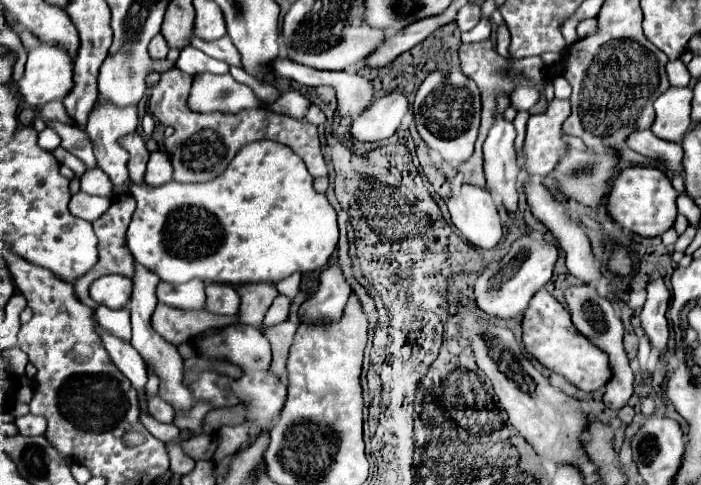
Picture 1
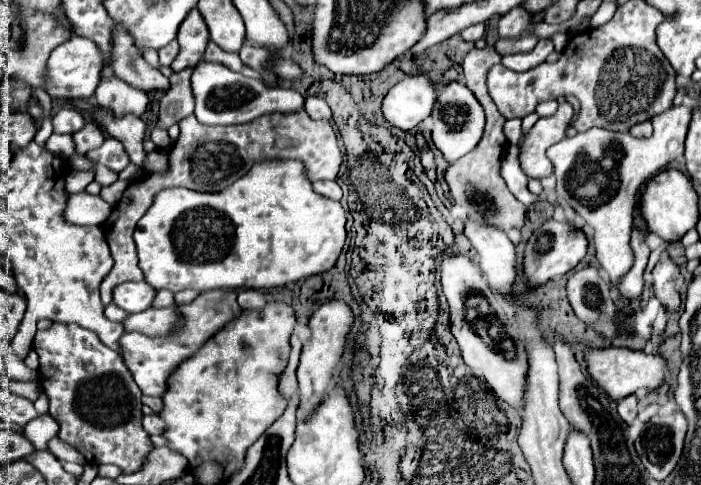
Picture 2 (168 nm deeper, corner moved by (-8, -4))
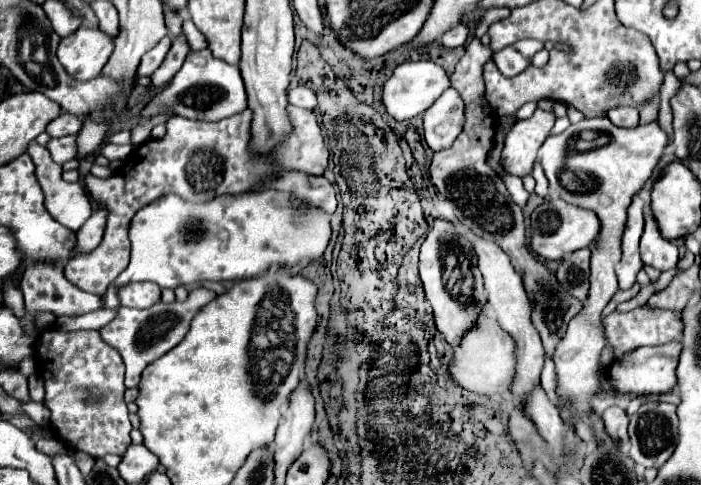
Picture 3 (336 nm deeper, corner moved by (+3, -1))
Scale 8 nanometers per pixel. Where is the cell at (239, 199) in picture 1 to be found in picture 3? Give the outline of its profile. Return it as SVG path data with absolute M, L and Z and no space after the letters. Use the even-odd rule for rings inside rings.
M271 188L259 192L249 190L239 196L217 196L205 204L189 204L189 200L181 200L181 196L169 194L147 204L133 216L129 226L129 240L131 262L103 296L105 308L119 306L115 284L147 280L159 284L161 288L177 288L199 284L203 280L247 280L257 278L271 268L293 268L299 264L315 262L323 256L331 240L331 216L327 212L321 212L321 208L309 208L305 200L297 200L297 196L293 196L291 192Z

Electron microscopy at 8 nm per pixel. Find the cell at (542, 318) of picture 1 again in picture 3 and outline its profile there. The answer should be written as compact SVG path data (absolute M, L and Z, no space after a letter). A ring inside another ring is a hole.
M669 342L665 346L645 346L629 352L621 360L613 360L607 368L609 382L619 394L663 394L669 392L675 384L675 368L681 354L681 342Z

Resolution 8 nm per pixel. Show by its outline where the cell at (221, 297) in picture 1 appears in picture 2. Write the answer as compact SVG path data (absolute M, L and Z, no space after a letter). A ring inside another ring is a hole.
M202 291L188 305L174 305L178 323L166 337L148 337L144 333L124 333L120 337L120 353L124 363L128 365L136 385L144 395L160 397L166 391L166 379L184 359L194 355L206 339L210 339L220 327L224 327L230 319L240 315L240 305L236 303L234 291Z

